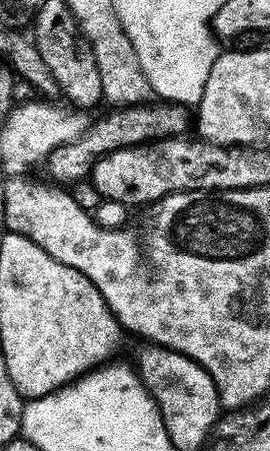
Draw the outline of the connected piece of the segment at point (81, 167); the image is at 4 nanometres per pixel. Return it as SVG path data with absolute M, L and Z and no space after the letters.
M149 103L128 108L115 108L98 123L93 122L84 137L51 153L46 168L49 180L60 187L72 187L89 178L91 168L106 154L122 149L139 148L141 145L185 136L190 127L191 110L187 106L171 103Z

